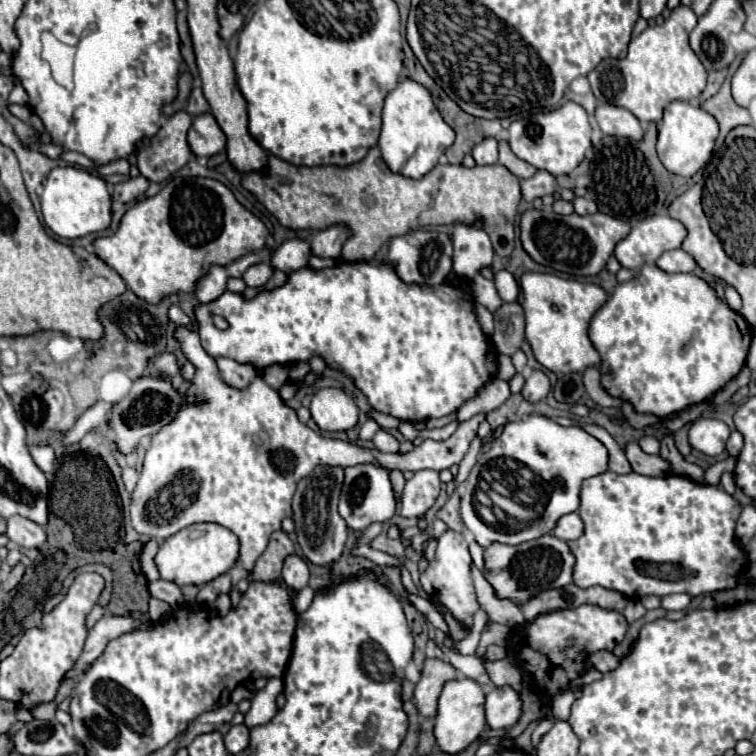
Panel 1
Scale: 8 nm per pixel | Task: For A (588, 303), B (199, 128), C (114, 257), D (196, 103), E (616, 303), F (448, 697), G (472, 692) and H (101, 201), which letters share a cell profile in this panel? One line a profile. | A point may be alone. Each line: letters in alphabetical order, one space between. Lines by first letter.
A
B
C
D
E
F G
H

